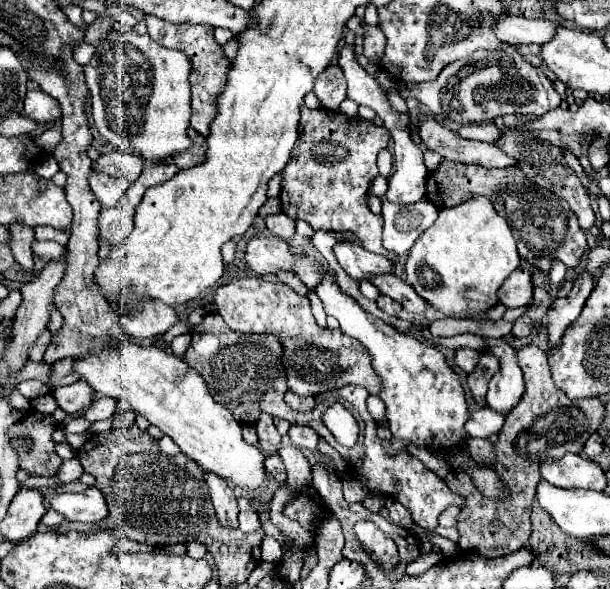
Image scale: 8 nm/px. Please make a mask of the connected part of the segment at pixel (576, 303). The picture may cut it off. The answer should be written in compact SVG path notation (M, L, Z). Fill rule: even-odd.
M582 273L580 279L574 283L572 291L564 299L554 299L550 309L548 309L548 323L546 323L546 333L548 333L548 349L556 349L562 343L564 331L574 323L594 287L592 275Z

